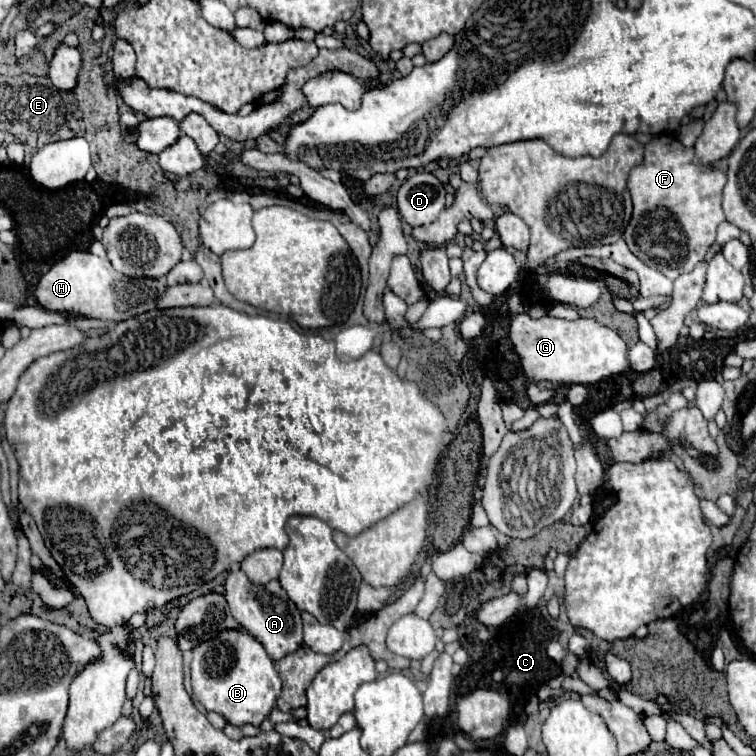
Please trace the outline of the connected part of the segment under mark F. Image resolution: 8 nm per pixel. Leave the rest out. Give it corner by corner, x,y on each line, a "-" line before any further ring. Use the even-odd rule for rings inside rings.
673,134
653,136
645,146
643,164
629,174
633,218
623,238
631,252
671,280
691,272
715,242
717,226
725,220
721,210
725,182
723,172
693,164
693,150
685,148

